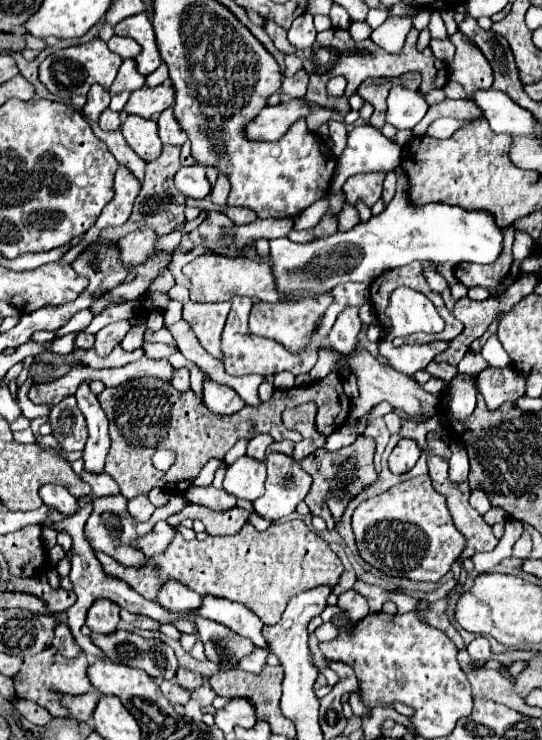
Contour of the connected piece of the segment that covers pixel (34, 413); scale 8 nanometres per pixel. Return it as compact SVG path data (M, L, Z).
M25 382L21 388L19 388L19 394L17 394L17 400L19 400L19 408L23 412L25 418L33 420L33 418L43 418L49 414L51 410L51 404L33 404L27 396L27 390L29 390L29 382Z

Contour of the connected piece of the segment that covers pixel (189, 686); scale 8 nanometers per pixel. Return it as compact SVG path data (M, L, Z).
M183 666L177 668L177 676L175 676L175 680L177 680L179 686L183 686L183 688L189 690L189 692L193 692L195 688L199 688L199 686L203 684L203 676L201 676L201 674L191 672L191 670L183 668Z

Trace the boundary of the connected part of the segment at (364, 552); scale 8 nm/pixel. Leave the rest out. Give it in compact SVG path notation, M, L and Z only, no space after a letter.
M417 476L409 478L387 492L381 492L365 502L361 502L353 512L353 532L357 540L357 550L361 558L371 564L373 568L381 570L389 576L405 576L411 580L425 580L425 582L437 582L441 576L445 576L451 568L451 564L461 556L465 548L465 536L455 528L445 496L441 496L429 476Z

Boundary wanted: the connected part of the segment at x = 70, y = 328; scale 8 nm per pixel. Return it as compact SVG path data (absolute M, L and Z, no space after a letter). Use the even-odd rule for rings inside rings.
M88 309L82 310L76 313L67 324L59 328L56 335L62 337L71 332L82 331L88 327L92 319L93 316Z

